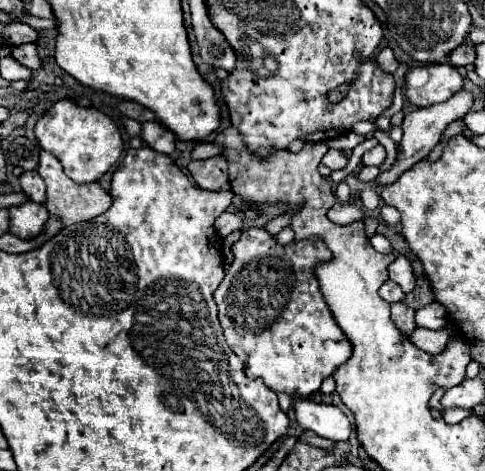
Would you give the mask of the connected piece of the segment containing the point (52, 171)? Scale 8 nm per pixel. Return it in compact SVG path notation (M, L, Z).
M40 151L40 161L38 161L36 171L42 175L42 179L46 183L46 203L44 205L52 215L62 219L64 227L78 223L78 221L90 221L92 217L104 213L110 207L110 195L102 189L102 185L98 181L92 181L92 183L70 181L70 177L66 177L62 165L48 151Z

